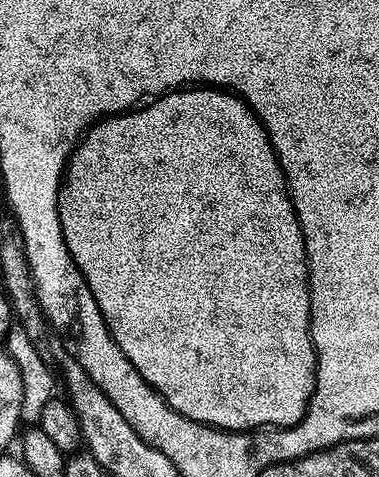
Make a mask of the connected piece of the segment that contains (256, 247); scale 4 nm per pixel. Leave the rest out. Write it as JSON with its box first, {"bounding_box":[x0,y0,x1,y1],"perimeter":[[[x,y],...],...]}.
{"bounding_box":[58,86,318,430],"perimeter":[[[187,86],[181,90],[171,90],[131,111],[99,120],[78,141],[77,148],[70,155],[70,163],[66,165],[66,175],[62,181],[62,190],[58,193],[58,213],[64,242],[68,246],[70,256],[77,268],[82,271],[86,285],[92,290],[92,298],[96,298],[96,306],[100,306],[100,314],[112,338],[118,343],[128,362],[132,362],[136,371],[146,379],[147,385],[162,397],[164,403],[172,406],[172,410],[204,426],[227,430],[258,430],[263,426],[297,426],[303,420],[310,406],[310,397],[314,395],[314,377],[318,374],[318,353],[314,351],[314,337],[310,323],[310,267],[306,265],[306,243],[298,215],[294,213],[294,203],[290,201],[290,190],[286,186],[286,176],[282,173],[282,163],[278,161],[278,156],[270,144],[266,127],[241,96],[218,86]]]}

